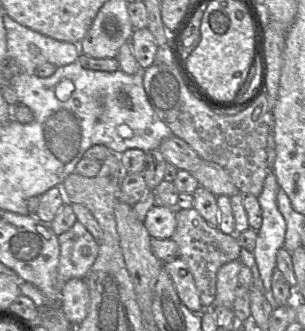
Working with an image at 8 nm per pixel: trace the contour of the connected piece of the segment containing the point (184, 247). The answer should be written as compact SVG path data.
M191 208L176 209L176 229L171 239L179 247L180 258L190 268L203 308L213 308L219 268L240 258L241 246L237 241L237 235L227 235L219 228L211 226L195 208Z

